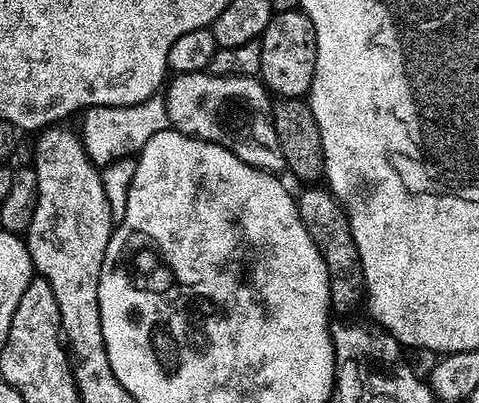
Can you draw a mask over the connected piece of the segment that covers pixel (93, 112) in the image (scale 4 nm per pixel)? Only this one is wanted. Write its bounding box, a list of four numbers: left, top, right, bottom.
[80,93,170,167]

